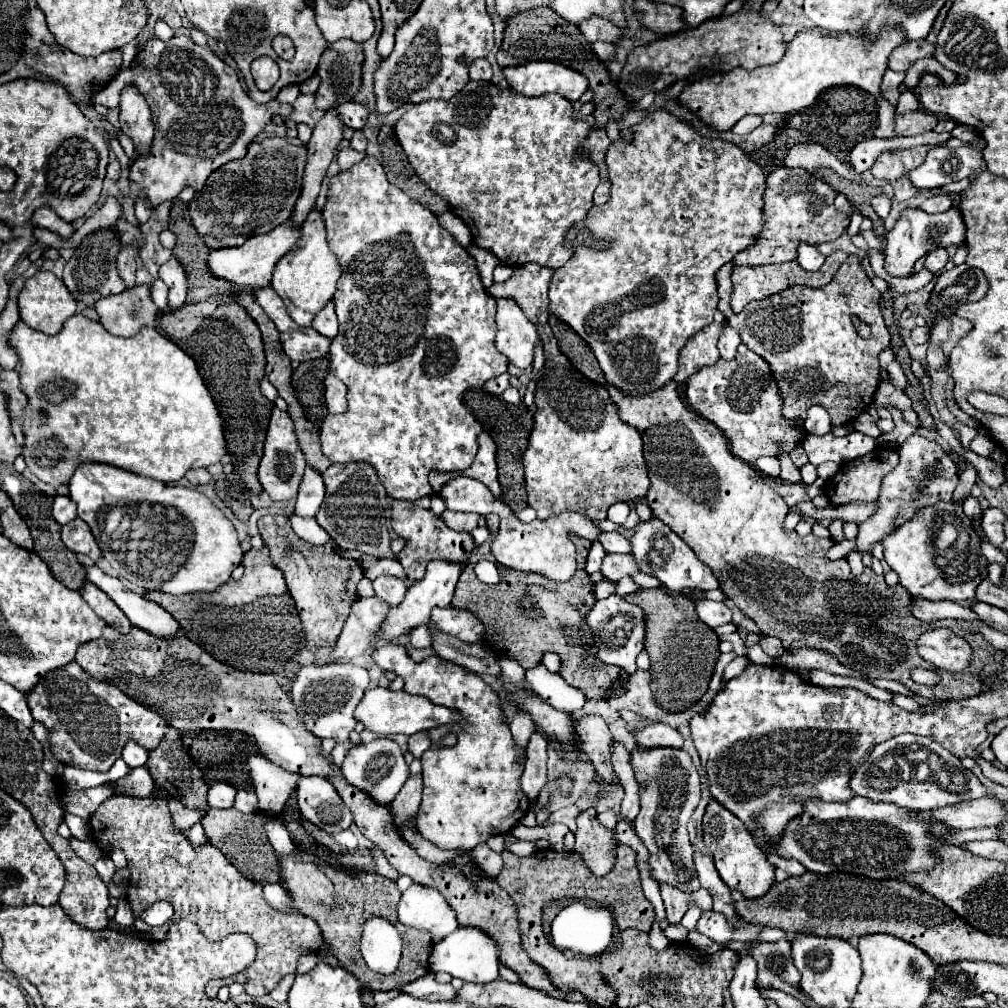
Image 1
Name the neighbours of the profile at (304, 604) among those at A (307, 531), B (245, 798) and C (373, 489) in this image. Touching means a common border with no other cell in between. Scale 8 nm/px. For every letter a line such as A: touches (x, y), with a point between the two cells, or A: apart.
A: touches (303, 539)
B: apart
C: touches (334, 542)

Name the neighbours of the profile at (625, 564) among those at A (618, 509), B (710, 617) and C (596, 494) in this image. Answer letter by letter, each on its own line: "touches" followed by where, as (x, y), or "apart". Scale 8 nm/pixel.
A: apart
B: apart
C: apart

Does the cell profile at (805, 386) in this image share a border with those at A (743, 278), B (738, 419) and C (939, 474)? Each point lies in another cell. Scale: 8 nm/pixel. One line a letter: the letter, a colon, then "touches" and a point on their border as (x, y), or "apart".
A: touches (793, 285)
B: touches (774, 381)
C: apart

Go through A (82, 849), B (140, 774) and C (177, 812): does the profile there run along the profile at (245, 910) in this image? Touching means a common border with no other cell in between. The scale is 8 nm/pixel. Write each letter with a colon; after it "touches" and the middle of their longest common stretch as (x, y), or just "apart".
A: touches (99, 848)
B: touches (138, 796)
C: touches (172, 818)

